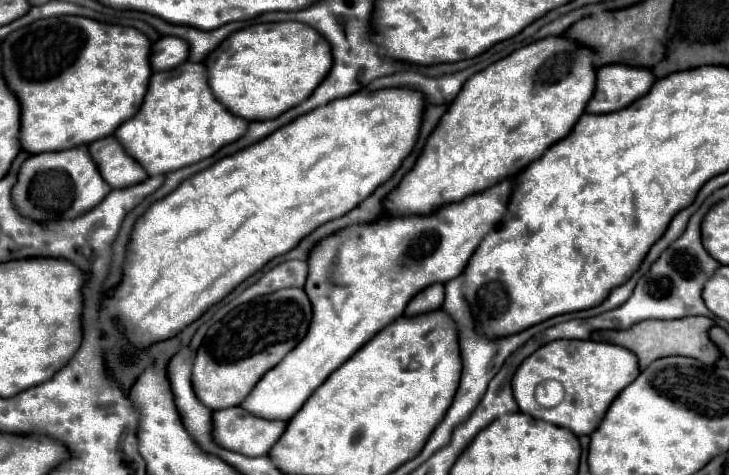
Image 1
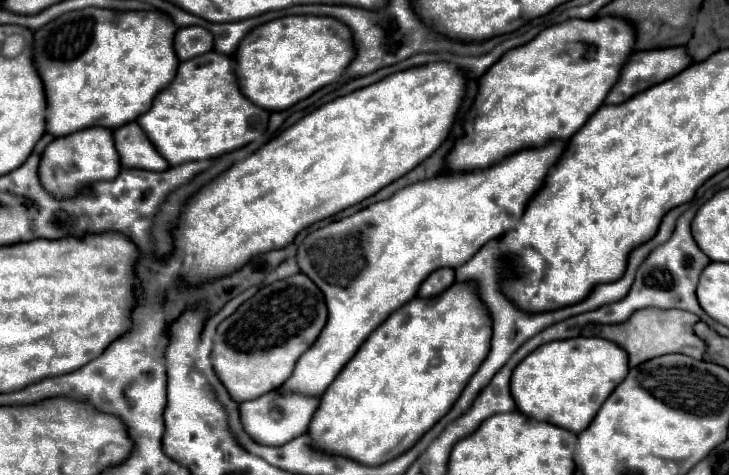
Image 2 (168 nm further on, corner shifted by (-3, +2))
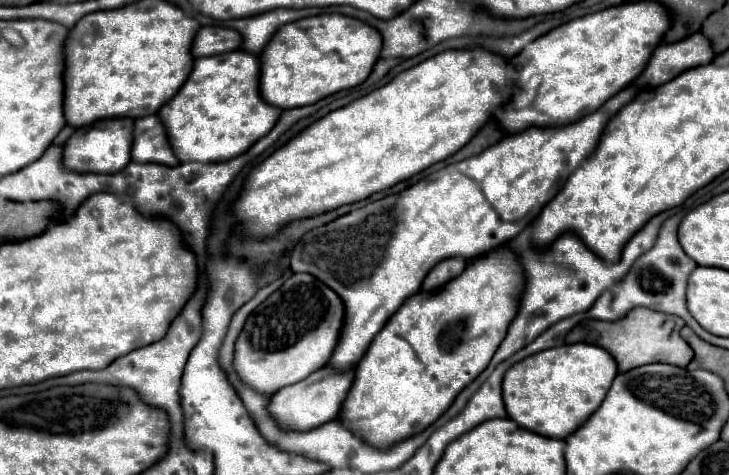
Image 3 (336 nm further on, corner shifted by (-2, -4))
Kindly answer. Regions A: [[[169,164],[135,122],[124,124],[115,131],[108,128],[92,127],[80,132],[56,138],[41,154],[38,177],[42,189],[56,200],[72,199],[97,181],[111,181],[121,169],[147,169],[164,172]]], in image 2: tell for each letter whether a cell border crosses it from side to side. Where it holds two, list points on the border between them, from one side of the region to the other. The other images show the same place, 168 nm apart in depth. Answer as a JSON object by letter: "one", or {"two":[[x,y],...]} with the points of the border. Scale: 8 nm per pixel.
{"A":{"two":[[113,131],[113,146],[121,168]]}}

